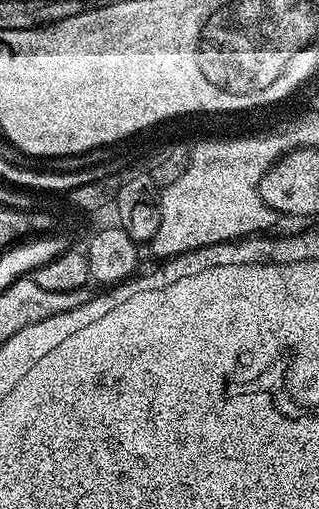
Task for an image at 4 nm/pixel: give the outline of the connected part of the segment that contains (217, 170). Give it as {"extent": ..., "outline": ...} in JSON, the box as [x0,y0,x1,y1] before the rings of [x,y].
{"extent":[149,135,283,259],"outline":[[[250,135],[235,137],[232,141],[203,141],[190,150],[187,169],[171,186],[162,190],[159,206],[161,207],[161,227],[157,235],[149,242],[149,249],[158,259],[179,257],[191,249],[200,249],[206,245],[220,245],[222,241],[237,241],[244,237],[262,234],[277,220],[275,210],[268,209],[259,194],[259,184],[264,173],[283,156],[281,147],[267,143],[255,145]]]}

